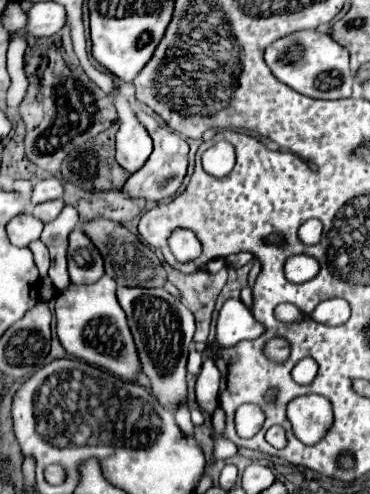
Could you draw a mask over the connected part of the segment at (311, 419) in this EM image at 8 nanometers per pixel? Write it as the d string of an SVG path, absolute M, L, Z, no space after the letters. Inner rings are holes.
M304 395L288 403L288 419L296 437L306 445L320 441L328 427L332 427L332 405L322 395Z

